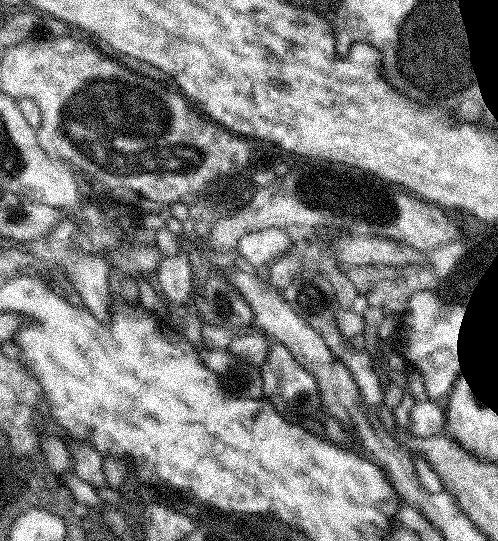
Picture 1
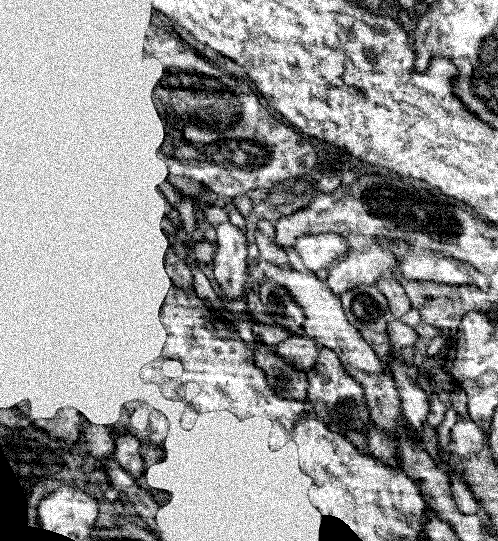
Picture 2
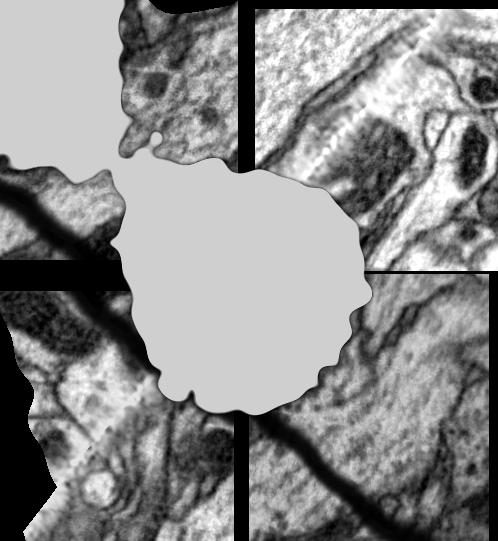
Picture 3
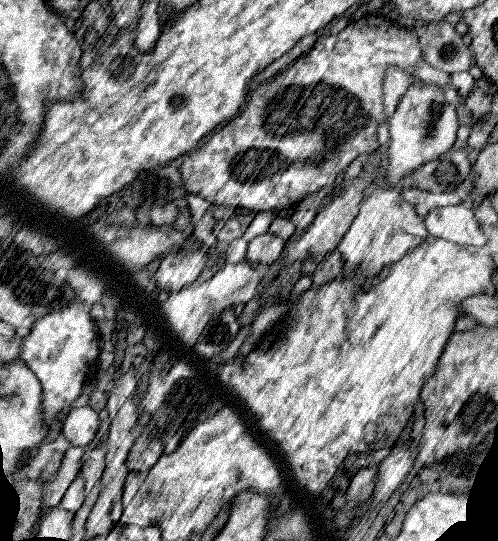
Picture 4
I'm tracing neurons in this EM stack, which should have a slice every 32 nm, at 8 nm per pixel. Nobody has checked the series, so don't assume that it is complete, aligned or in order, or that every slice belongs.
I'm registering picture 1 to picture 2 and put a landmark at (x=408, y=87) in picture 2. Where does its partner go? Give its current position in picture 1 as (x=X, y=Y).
(x=332, y=75)

